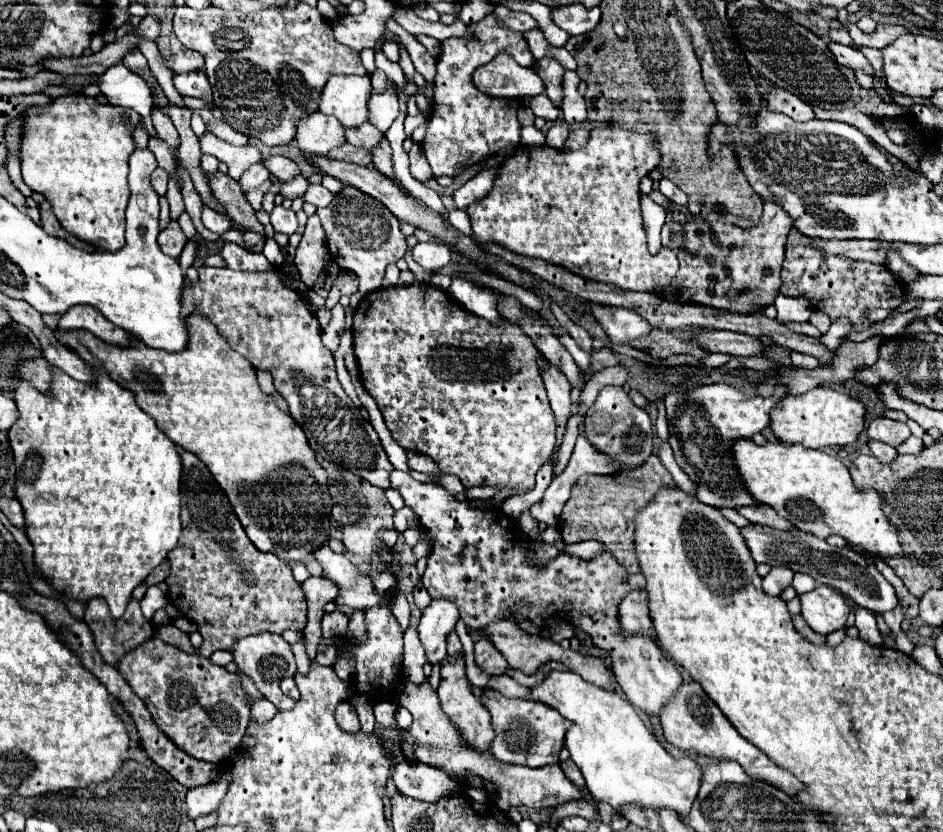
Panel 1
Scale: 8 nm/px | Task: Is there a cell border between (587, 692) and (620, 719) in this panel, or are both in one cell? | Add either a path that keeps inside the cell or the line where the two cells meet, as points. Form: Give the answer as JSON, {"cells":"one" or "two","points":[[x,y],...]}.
{"cells":"one","points":[[603,712]]}

